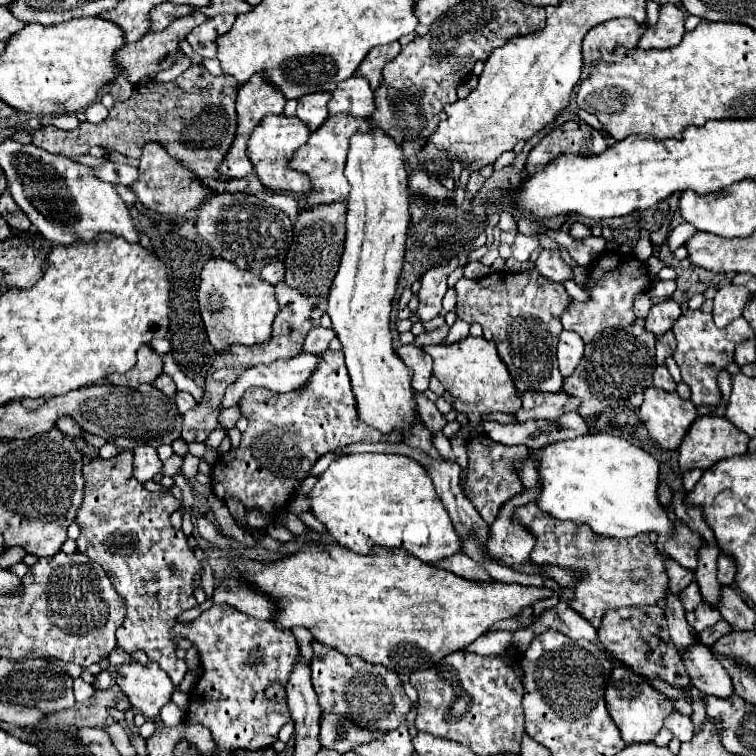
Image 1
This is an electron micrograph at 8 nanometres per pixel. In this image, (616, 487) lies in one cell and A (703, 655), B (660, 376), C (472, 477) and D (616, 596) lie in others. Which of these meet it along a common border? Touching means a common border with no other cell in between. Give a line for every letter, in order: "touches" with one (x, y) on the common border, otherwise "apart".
A: apart
B: apart
C: touches (518, 473)
D: touches (587, 525)

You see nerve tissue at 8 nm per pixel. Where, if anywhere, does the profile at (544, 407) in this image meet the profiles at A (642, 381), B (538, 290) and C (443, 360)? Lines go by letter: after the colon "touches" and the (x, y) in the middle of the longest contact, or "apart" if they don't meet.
A: touches (573, 396)
B: touches (541, 391)
C: touches (521, 403)

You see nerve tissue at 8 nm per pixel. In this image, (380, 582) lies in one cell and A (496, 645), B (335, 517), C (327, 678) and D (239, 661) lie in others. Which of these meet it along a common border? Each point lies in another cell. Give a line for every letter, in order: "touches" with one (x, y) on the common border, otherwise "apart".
A: touches (477, 638)
B: touches (387, 549)
C: touches (357, 655)
D: touches (280, 627)

